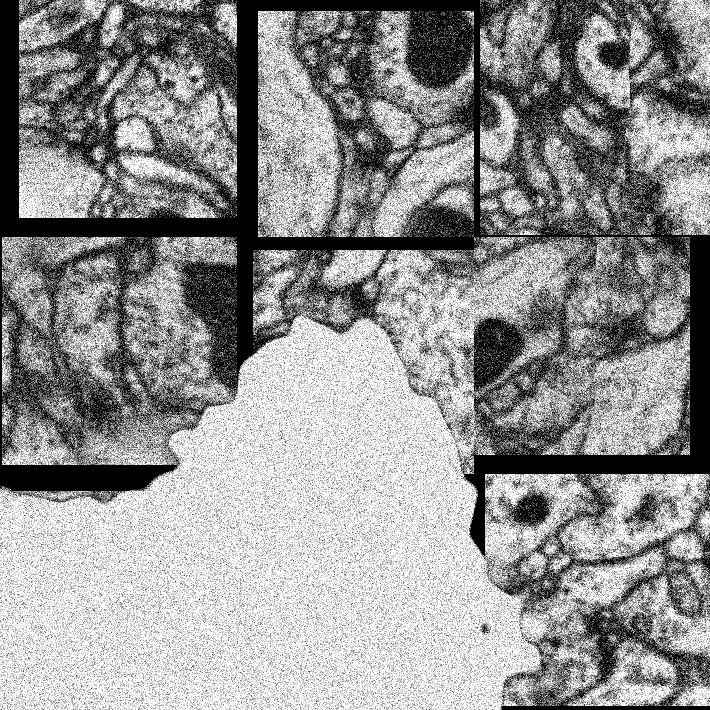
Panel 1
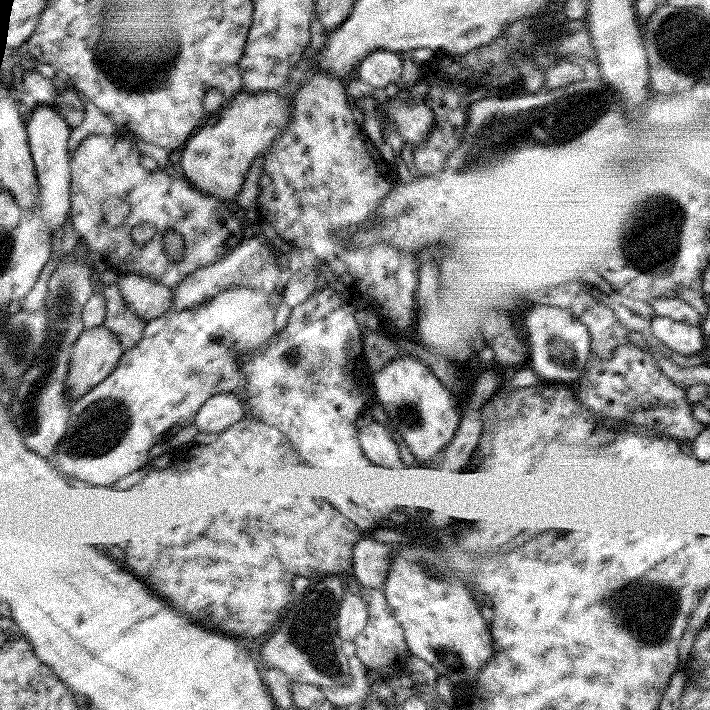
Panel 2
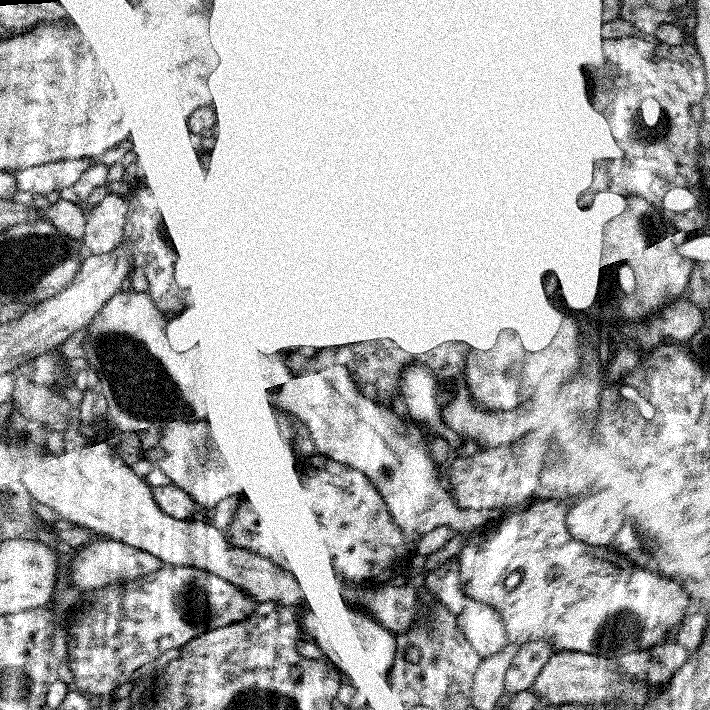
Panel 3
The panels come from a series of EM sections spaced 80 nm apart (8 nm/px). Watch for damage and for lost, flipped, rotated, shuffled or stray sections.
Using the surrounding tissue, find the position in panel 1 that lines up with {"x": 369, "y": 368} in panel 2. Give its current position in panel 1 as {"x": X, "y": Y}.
{"x": 666, "y": 48}

